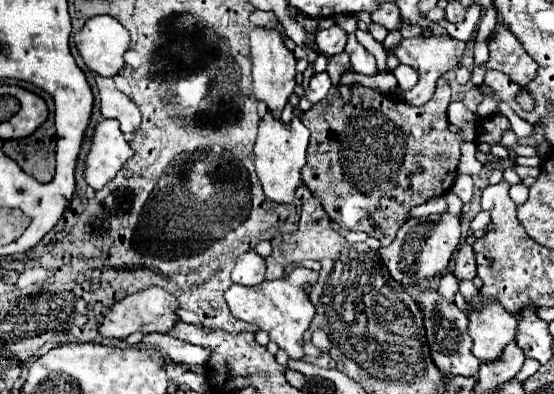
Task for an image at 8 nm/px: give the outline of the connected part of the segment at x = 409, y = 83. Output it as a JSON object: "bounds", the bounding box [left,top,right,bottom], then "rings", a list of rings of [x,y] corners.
{"bounds":[393,66,419,100],"rings":[[[399,66],[393,74],[397,76],[397,80],[399,80],[399,88],[401,88],[401,92],[395,92],[395,98],[393,98],[393,100],[403,100],[403,92],[411,90],[411,88],[417,84],[419,74],[417,74],[411,66]]]}

